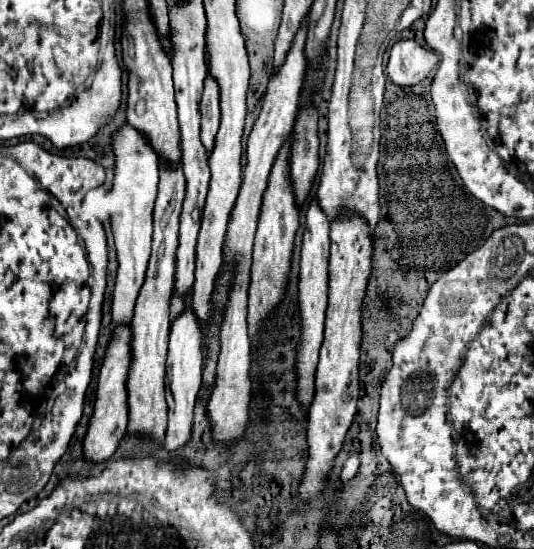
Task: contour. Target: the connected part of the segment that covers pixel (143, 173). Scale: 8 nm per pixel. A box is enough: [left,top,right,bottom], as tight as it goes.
[108,123,158,329]

